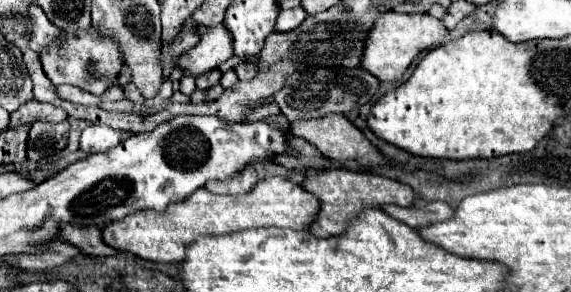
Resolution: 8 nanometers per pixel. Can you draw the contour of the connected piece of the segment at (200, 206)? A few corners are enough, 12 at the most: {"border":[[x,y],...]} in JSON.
{"border":[[287,178],[243,196],[195,190],[167,214],[139,210],[103,240],[153,262],[183,262],[203,234],[307,230],[319,200]]}

